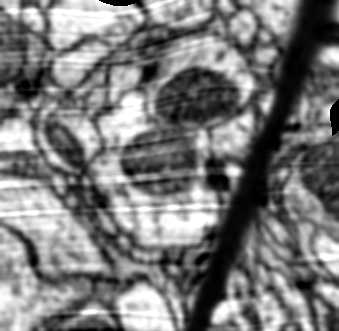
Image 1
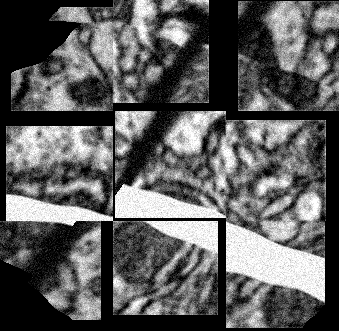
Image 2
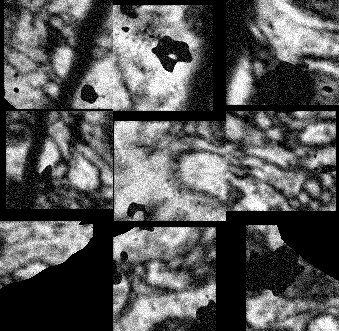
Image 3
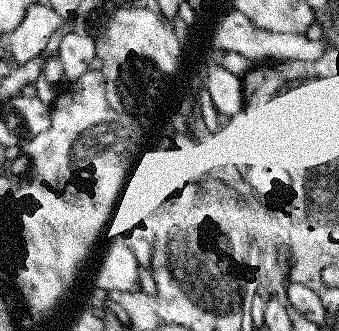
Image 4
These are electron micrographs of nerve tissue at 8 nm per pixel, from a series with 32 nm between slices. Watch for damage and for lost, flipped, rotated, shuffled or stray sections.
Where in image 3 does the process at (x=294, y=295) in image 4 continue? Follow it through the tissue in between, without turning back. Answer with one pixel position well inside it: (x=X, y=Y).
(x=323, y=132)

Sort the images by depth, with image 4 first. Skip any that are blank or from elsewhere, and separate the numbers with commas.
4, 2, 1, 3

